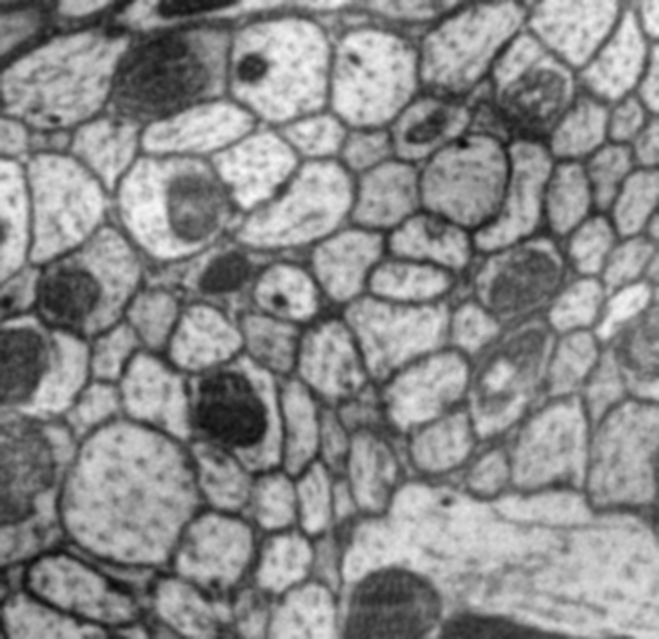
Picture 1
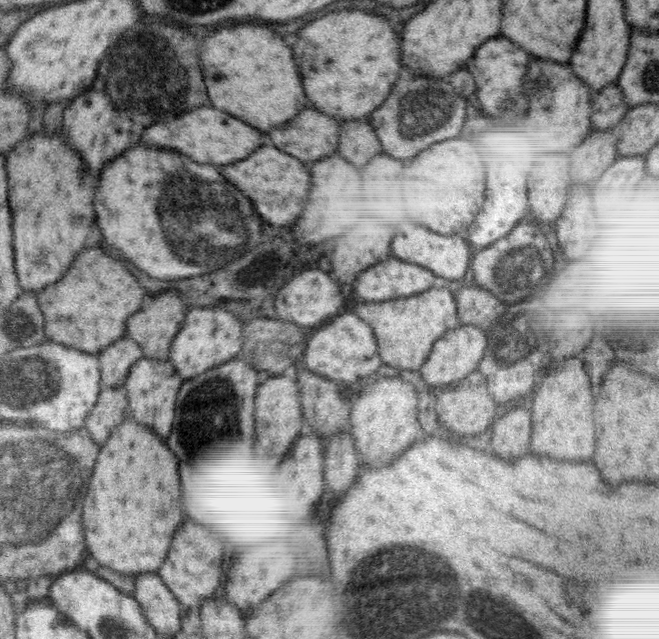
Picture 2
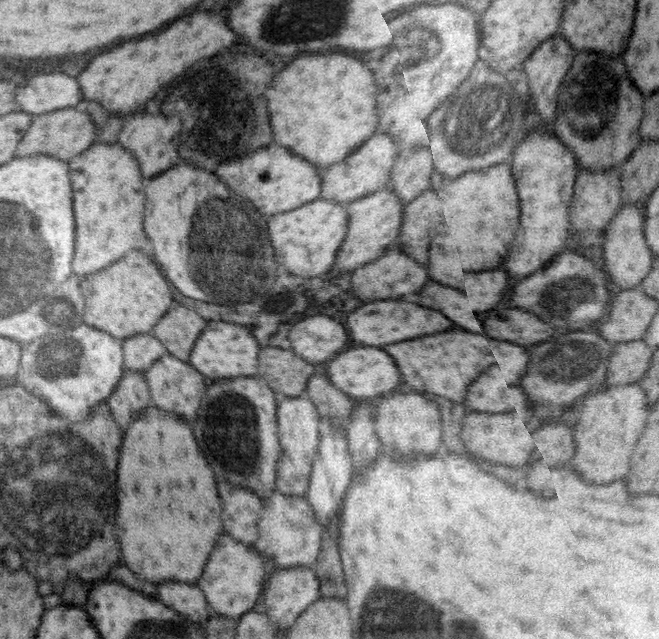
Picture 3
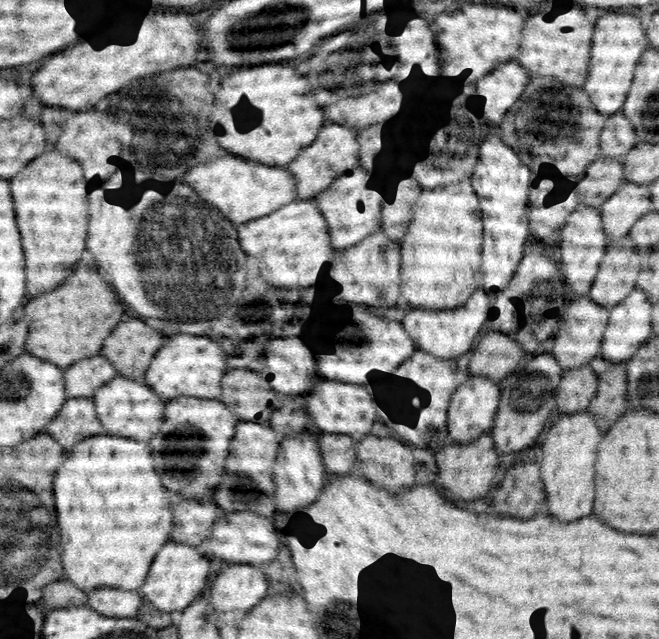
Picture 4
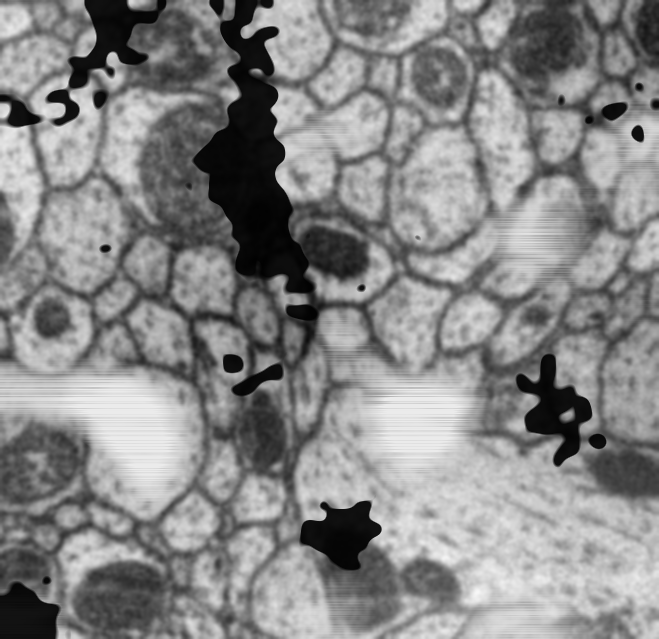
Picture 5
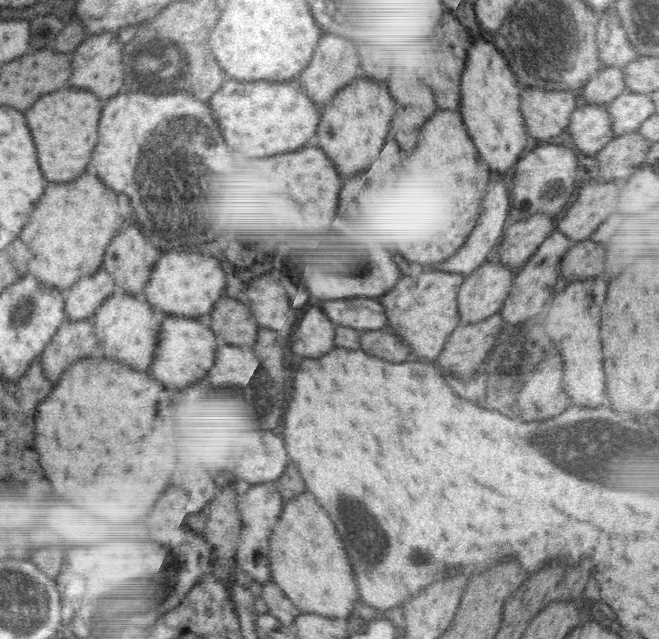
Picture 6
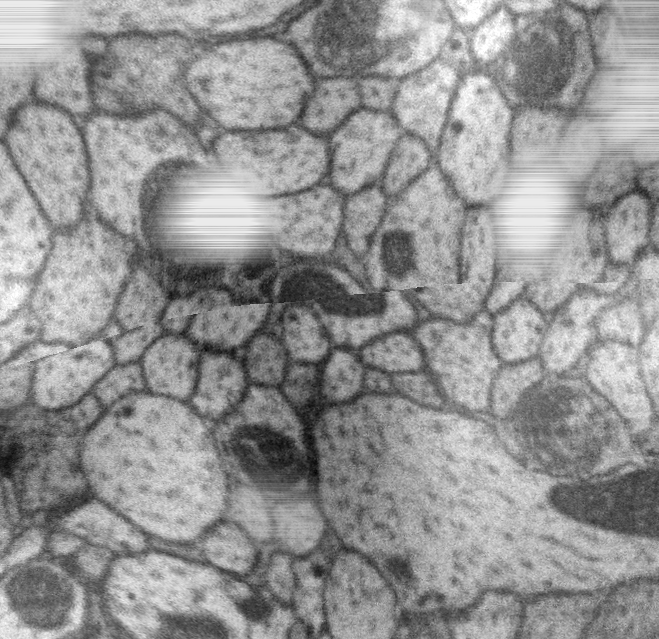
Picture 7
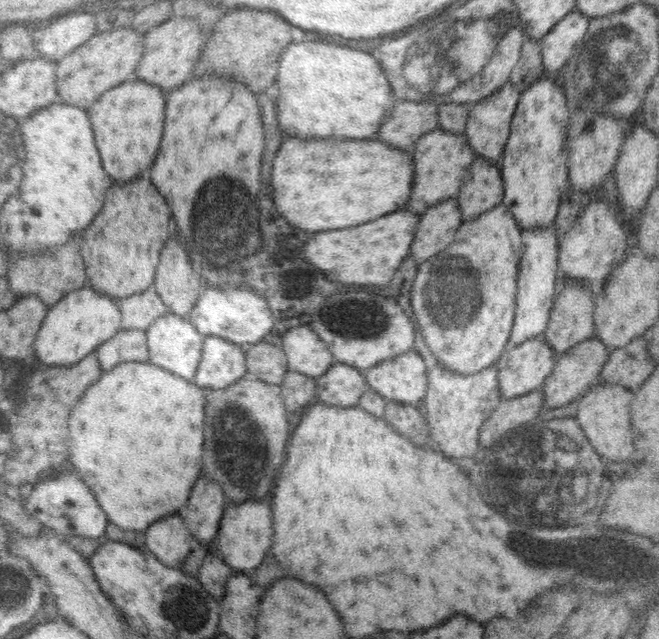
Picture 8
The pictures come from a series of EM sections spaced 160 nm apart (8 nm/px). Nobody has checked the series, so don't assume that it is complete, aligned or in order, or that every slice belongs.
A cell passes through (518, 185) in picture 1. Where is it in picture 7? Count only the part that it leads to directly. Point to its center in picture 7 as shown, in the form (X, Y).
(474, 145)

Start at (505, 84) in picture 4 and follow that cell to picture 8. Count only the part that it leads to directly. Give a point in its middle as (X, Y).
(559, 44)

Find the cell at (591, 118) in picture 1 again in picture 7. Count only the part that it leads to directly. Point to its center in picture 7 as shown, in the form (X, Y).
(551, 61)

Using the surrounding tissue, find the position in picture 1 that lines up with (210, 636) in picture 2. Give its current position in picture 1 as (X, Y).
(236, 618)

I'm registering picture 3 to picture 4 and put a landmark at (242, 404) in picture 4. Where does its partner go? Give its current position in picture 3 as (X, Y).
(274, 374)

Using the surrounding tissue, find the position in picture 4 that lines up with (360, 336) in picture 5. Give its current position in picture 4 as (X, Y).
(368, 410)

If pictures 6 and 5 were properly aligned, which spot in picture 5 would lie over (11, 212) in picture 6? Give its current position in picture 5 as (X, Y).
(16, 207)

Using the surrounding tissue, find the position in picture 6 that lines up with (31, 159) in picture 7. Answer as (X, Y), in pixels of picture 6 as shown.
(50, 115)

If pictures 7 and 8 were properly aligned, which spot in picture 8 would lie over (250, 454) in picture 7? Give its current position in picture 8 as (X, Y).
(236, 454)

